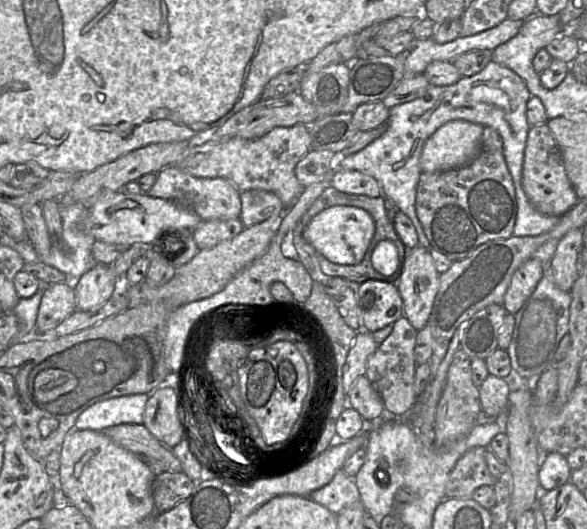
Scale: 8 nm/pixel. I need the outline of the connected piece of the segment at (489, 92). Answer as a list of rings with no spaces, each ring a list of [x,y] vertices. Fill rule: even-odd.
[[[491,60],[482,71],[475,75],[462,77],[452,85],[433,86],[430,84],[424,96],[390,108],[390,115],[384,133],[357,153],[344,158],[339,158],[338,156],[338,160],[335,162],[335,169],[358,170],[374,177],[380,185],[381,194],[385,199],[389,203],[392,203],[398,211],[402,211],[407,215],[412,221],[418,235],[419,245],[430,249],[430,243],[416,214],[416,191],[422,172],[420,157],[423,146],[438,128],[449,121],[465,120],[488,126],[495,129],[503,140],[503,154],[515,188],[517,214],[513,235],[517,237],[542,235],[549,232],[558,223],[560,217],[545,215],[537,211],[528,200],[522,188],[524,152],[528,132],[531,127],[526,117],[527,102],[530,97],[531,93],[524,80],[518,74]]]

